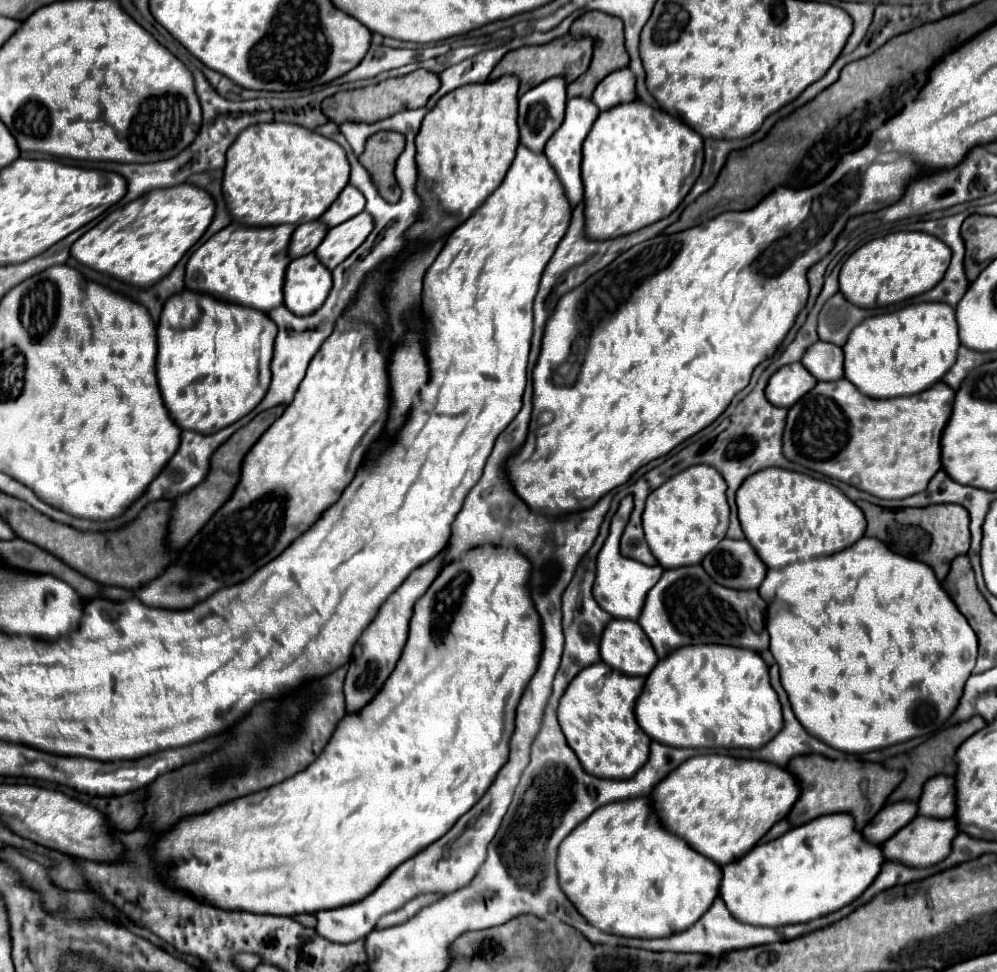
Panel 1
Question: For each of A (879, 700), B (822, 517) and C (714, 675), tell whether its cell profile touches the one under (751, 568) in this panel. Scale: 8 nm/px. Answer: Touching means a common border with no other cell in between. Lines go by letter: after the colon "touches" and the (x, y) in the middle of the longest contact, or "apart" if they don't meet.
A: touches (763, 580)
B: touches (756, 553)
C: apart

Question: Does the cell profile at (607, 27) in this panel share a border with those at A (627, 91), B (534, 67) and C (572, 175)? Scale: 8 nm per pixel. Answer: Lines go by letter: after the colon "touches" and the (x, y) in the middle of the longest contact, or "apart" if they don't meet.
A: touches (607, 75)
B: touches (585, 70)
C: touches (579, 96)

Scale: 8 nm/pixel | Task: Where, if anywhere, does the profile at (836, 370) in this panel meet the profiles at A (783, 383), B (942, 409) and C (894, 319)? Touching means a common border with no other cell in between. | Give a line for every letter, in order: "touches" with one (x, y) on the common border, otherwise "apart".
A: touches (808, 371)
B: touches (831, 381)
C: touches (843, 362)

